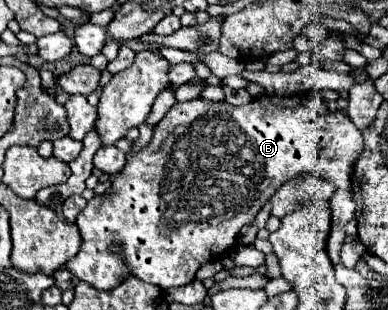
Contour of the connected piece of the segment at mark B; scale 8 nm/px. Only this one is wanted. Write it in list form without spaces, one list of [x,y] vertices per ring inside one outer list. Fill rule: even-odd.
[[[312,93],[308,95],[308,99],[296,99],[296,97],[268,97],[268,103],[264,103],[262,99],[254,99],[248,105],[242,107],[232,107],[232,115],[228,115],[228,103],[214,103],[214,101],[206,101],[206,99],[192,99],[192,101],[184,101],[184,103],[176,103],[174,109],[170,109],[170,113],[154,127],[154,135],[150,139],[150,143],[136,151],[136,153],[128,153],[126,165],[120,171],[120,175],[112,181],[112,187],[108,189],[106,197],[104,195],[94,195],[86,207],[78,213],[76,225],[80,229],[82,235],[82,249],[80,253],[66,261],[66,269],[78,277],[80,281],[100,289],[100,291],[110,291],[114,287],[118,287],[128,275],[138,277],[140,281],[152,283],[160,289],[170,289],[170,287],[182,287],[194,281],[194,275],[198,271],[198,267],[206,261],[210,261],[210,255],[224,255],[228,253],[240,235],[240,229],[244,225],[250,225],[256,217],[256,213],[262,209],[262,205],[276,193],[278,185],[284,185],[286,181],[290,181],[290,177],[294,177],[294,173],[306,173],[306,169],[318,169],[334,187],[350,187],[350,173],[354,171],[354,163],[358,159],[358,153],[362,151],[362,133],[360,129],[356,129],[356,125],[344,117],[342,113],[328,113],[324,99],[320,93]],[[112,245],[118,245],[122,249],[122,255],[114,255],[110,251]]]

